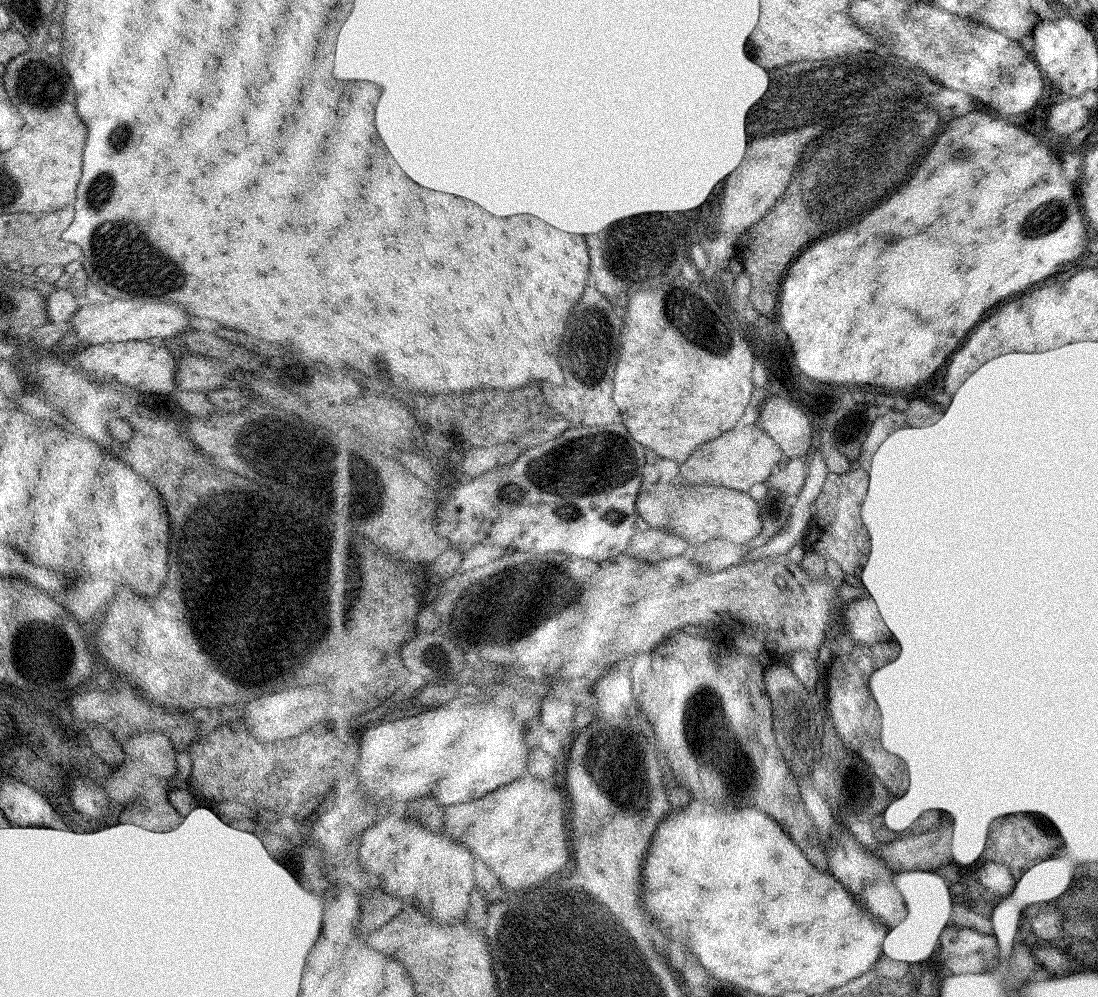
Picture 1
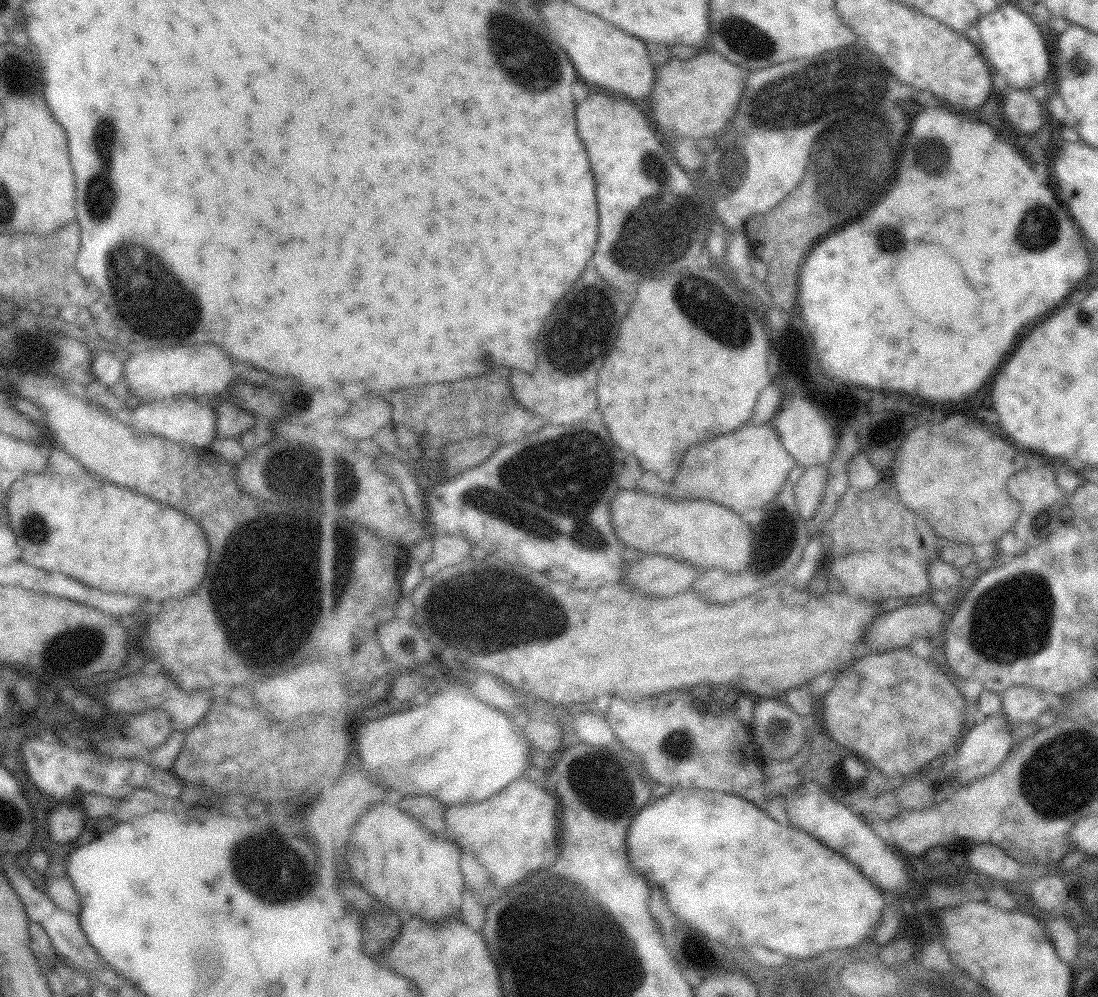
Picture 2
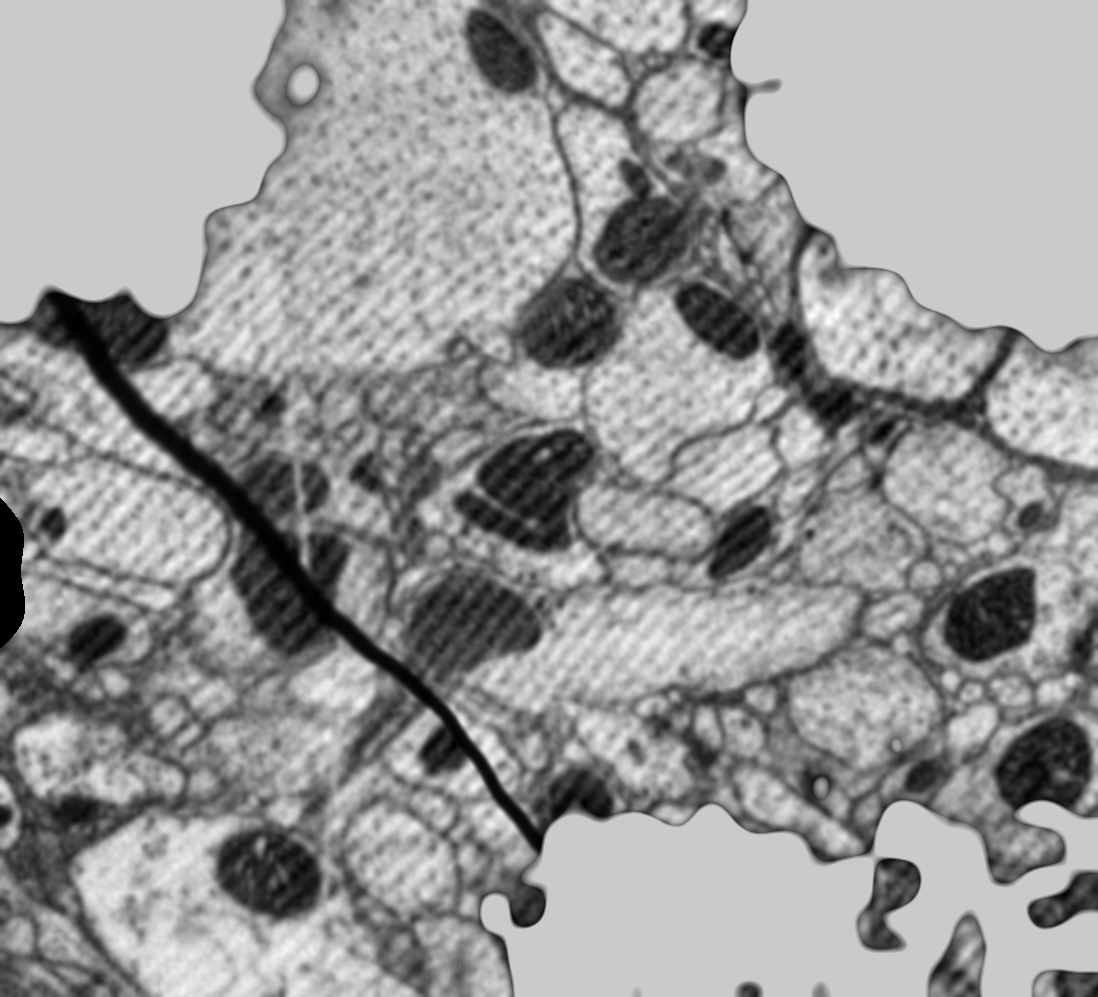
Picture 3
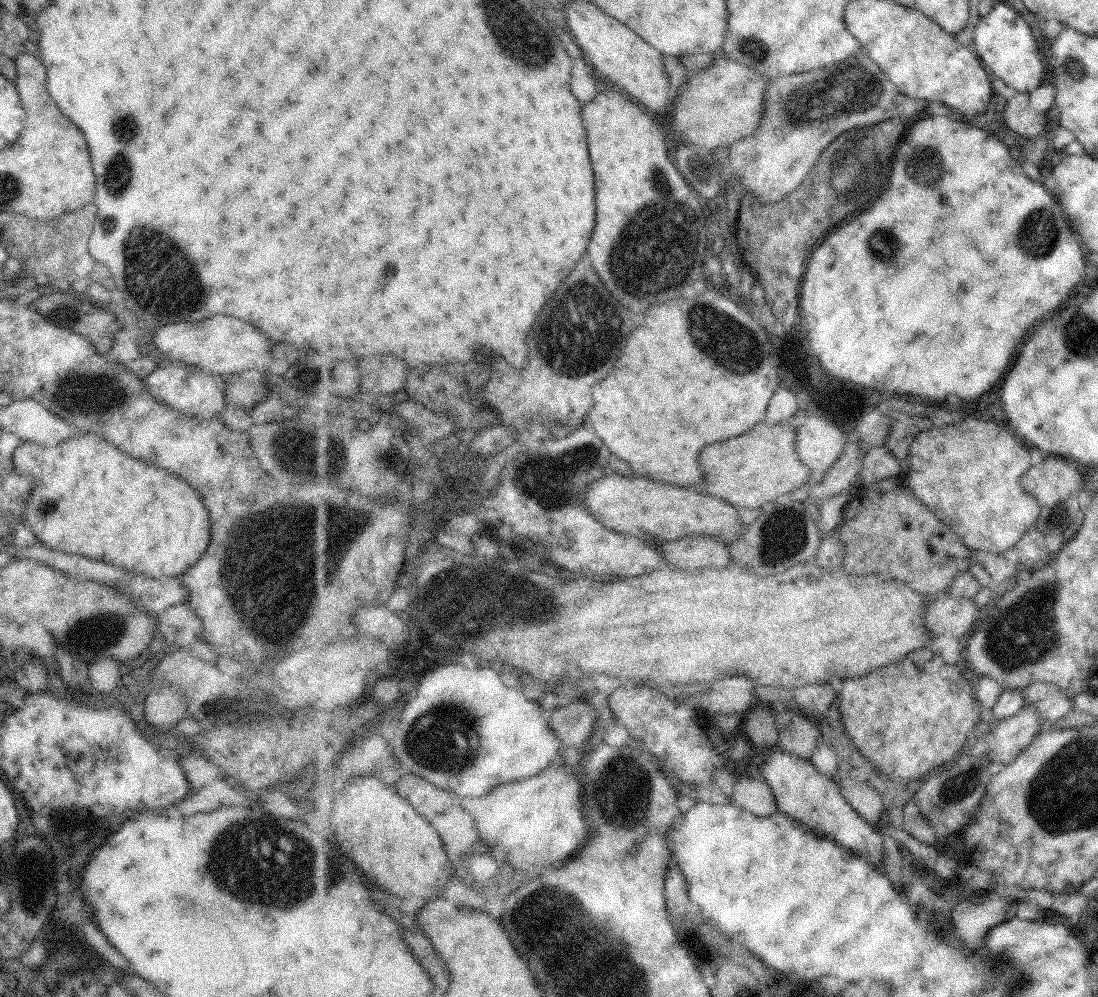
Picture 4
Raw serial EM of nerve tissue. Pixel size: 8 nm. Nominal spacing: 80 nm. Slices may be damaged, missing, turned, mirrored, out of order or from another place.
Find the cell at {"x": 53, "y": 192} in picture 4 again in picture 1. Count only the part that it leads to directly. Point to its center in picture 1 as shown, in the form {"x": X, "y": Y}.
{"x": 31, "y": 179}

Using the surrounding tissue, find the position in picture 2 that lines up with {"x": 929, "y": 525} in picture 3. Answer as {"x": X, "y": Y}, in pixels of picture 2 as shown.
{"x": 949, "y": 525}

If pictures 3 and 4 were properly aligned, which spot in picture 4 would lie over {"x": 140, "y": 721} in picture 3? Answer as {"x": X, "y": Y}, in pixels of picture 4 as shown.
{"x": 128, "y": 722}

